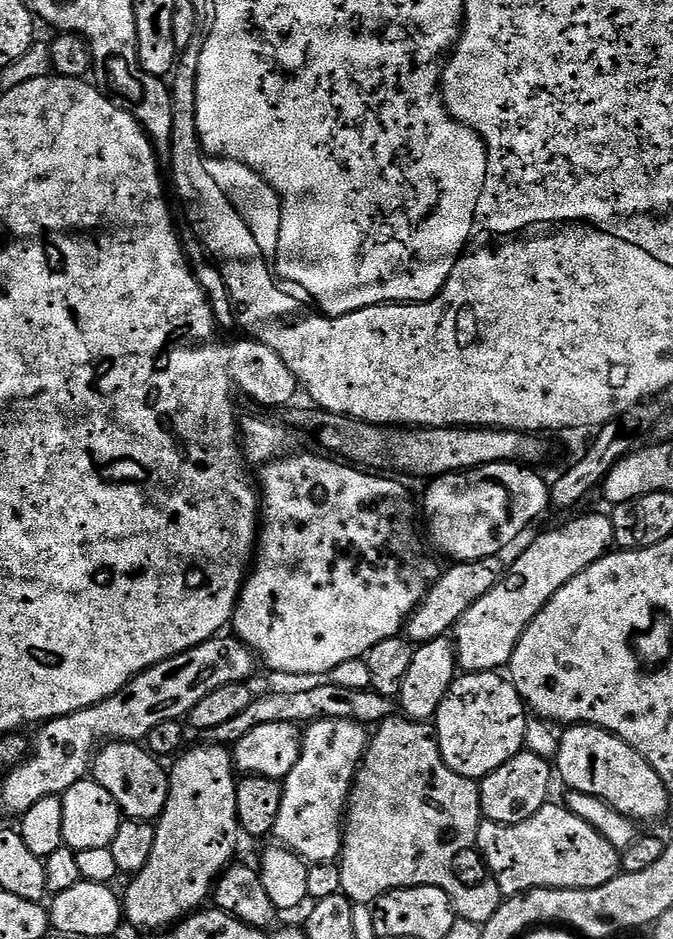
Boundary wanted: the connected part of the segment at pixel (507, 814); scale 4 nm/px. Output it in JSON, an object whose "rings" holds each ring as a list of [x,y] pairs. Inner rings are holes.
{"rings":[[[530,751],[518,753],[506,766],[498,766],[490,775],[479,781],[481,817],[495,824],[517,824],[534,818],[544,804],[549,803],[554,784],[554,764]]]}

